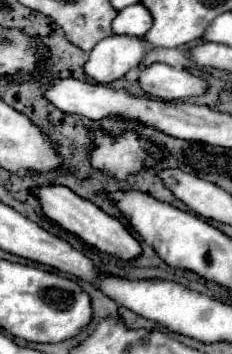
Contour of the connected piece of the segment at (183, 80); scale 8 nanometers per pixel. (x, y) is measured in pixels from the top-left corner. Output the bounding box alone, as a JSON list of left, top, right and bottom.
[138,62,206,100]

